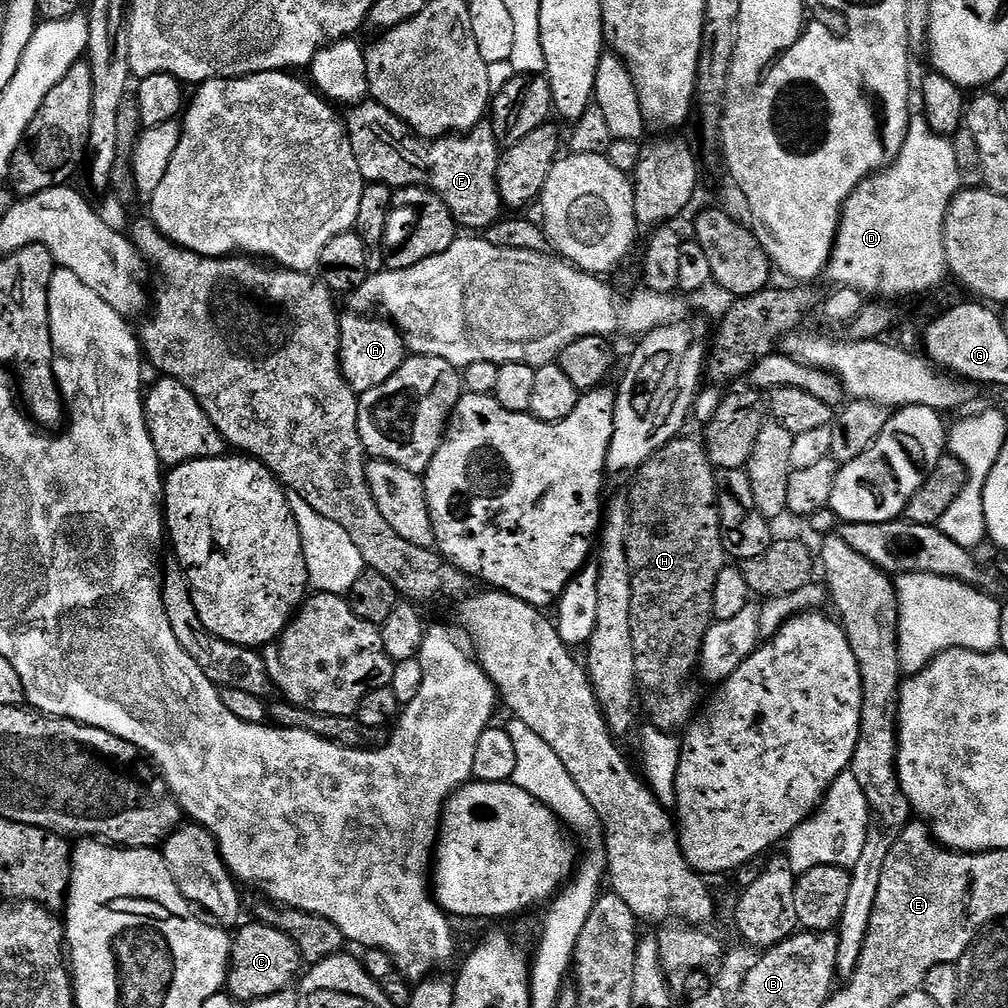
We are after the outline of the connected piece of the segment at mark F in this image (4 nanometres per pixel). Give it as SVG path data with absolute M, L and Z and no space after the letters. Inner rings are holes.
M367 99L353 107L346 119L348 141L356 155L358 170L369 184L397 188L429 188L454 214L457 225L486 230L502 216L498 168L501 146L494 138L491 123L481 122L466 134L441 136L433 142L416 135L386 106Z

